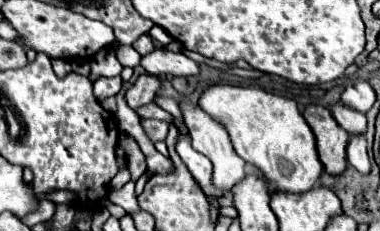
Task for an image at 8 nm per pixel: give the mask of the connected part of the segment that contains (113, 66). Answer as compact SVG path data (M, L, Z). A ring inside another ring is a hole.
M113 48L111 50L101 50L101 54L97 54L97 58L93 58L93 62L89 62L91 72L89 72L89 82L95 82L99 78L111 78L111 76L119 76L121 74L121 64L115 58Z

